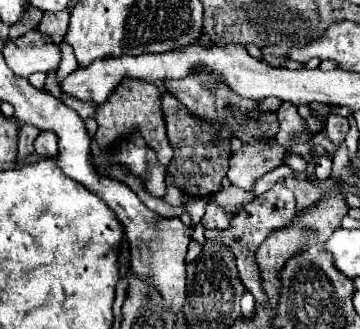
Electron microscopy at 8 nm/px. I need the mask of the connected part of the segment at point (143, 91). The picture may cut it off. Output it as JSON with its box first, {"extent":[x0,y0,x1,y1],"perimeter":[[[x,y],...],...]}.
{"extent":[95,78,173,166],"perimeter":[[[123,78],[123,82],[113,90],[113,94],[107,98],[107,102],[103,106],[97,106],[95,120],[99,124],[99,130],[97,130],[95,138],[101,144],[101,148],[109,150],[109,146],[113,142],[117,142],[119,138],[123,138],[123,136],[127,136],[131,132],[139,132],[147,140],[147,146],[157,152],[159,162],[163,166],[169,166],[169,162],[173,158],[173,148],[169,146],[167,134],[165,134],[165,120],[163,120],[163,112],[161,112],[161,98],[163,98],[163,92],[159,90],[159,86],[149,84],[145,80]]]}

